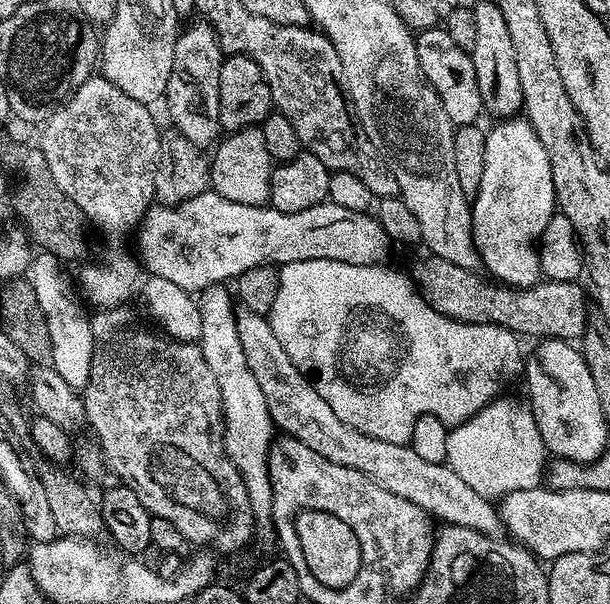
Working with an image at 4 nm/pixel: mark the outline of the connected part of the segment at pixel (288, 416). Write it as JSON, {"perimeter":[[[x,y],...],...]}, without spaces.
{"perimeter":[[[240,309],[235,323],[241,348],[245,352],[245,364],[249,364],[249,372],[253,372],[257,384],[261,384],[271,419],[284,435],[297,439],[305,444],[305,448],[313,448],[313,452],[325,456],[325,460],[333,460],[333,464],[357,468],[357,472],[369,476],[381,484],[381,488],[393,492],[393,496],[401,496],[420,506],[428,515],[436,519],[439,517],[440,523],[473,528],[482,534],[500,533],[498,509],[492,503],[490,506],[484,495],[473,492],[473,488],[469,488],[469,484],[465,484],[465,480],[461,480],[450,466],[417,456],[410,444],[389,444],[389,440],[362,434],[360,430],[344,424],[333,408],[321,400],[311,385],[311,379],[295,367],[293,360],[289,360],[285,348],[281,348],[281,340],[277,340],[270,321],[264,315]]]}

